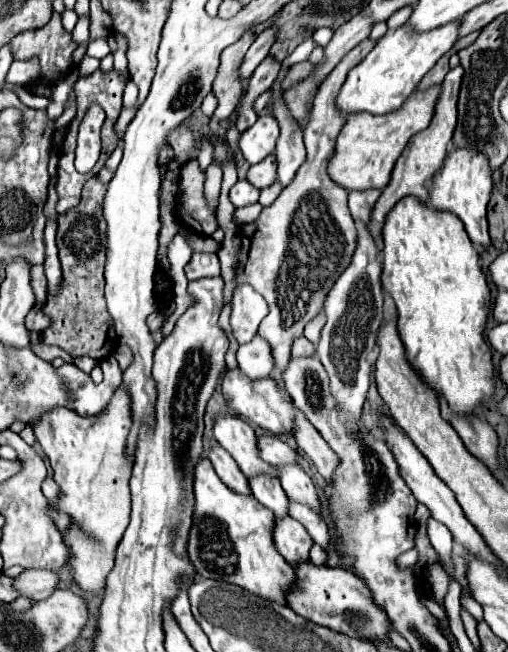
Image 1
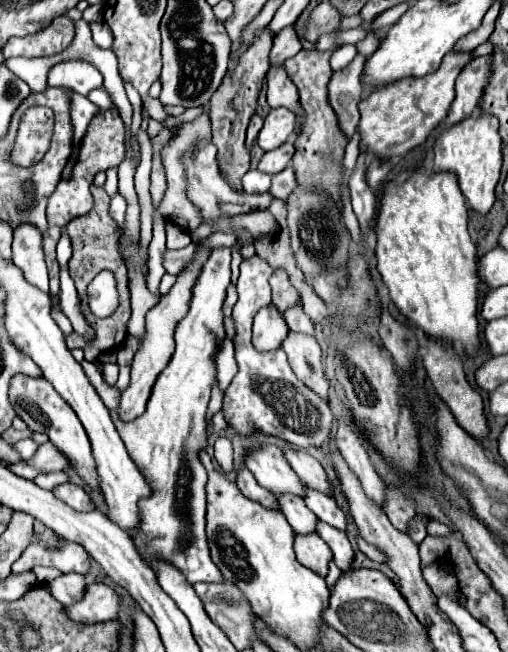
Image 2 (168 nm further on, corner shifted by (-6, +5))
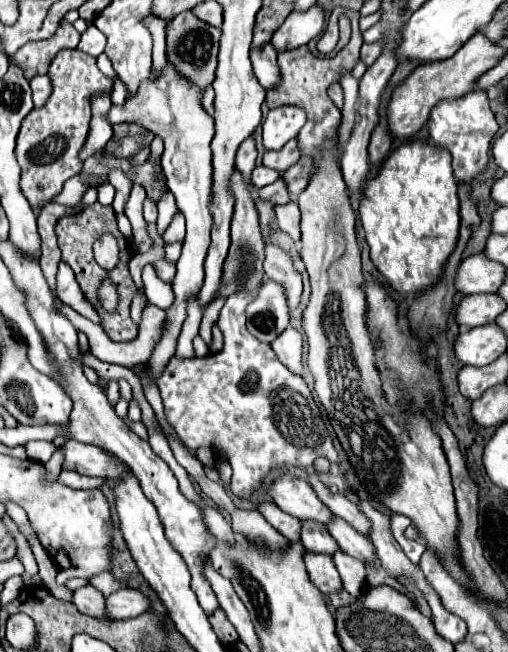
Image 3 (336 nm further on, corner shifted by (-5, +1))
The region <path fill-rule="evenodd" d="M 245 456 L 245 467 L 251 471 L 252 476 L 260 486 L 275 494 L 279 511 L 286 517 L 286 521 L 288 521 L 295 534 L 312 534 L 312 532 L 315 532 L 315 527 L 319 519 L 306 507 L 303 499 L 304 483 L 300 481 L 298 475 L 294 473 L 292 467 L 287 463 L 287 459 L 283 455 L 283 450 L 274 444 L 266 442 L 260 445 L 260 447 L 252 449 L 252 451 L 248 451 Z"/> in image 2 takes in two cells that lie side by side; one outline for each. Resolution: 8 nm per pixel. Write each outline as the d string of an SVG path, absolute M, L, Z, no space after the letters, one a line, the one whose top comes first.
M268 442L248 451L245 464L256 482L273 494L304 496L304 483L284 458L283 450Z
M275 494L279 511L286 517L295 534L312 534L318 522L318 517L306 507L299 495Z

